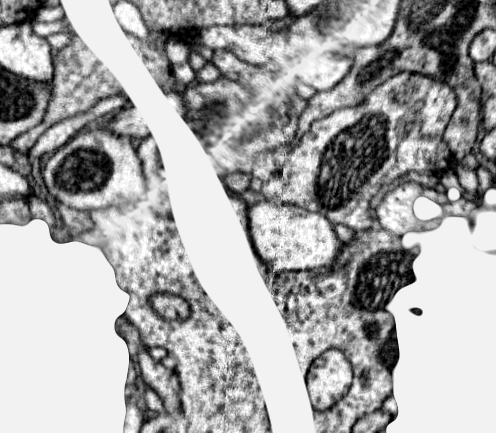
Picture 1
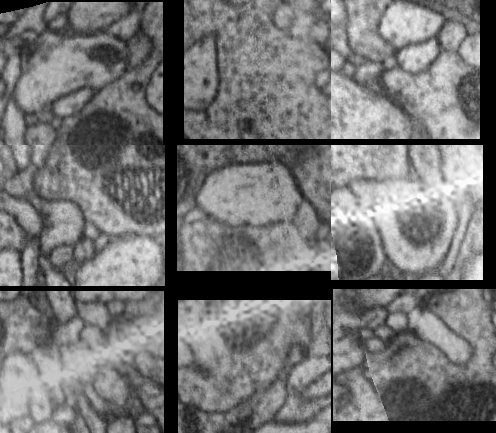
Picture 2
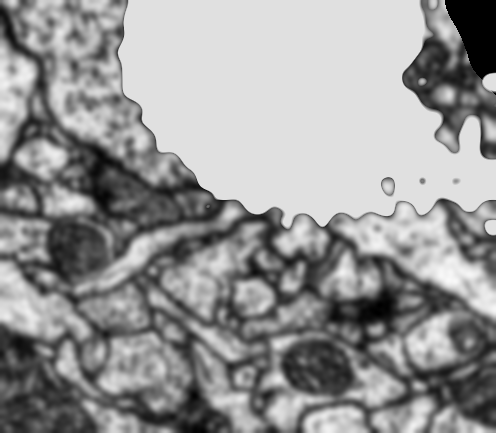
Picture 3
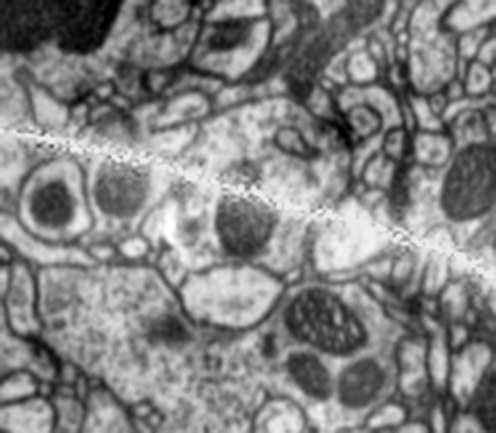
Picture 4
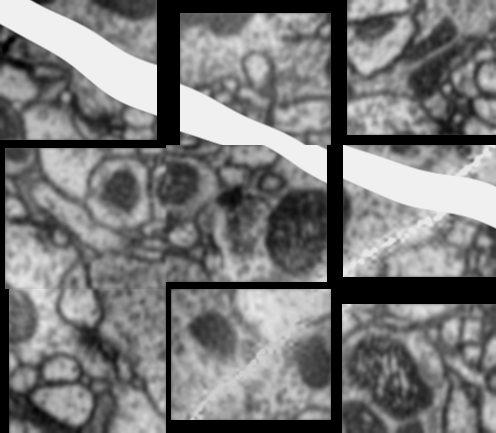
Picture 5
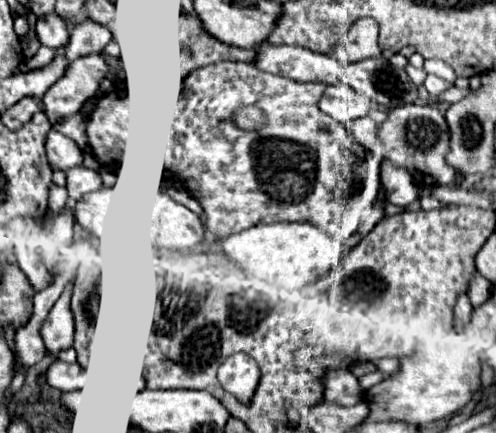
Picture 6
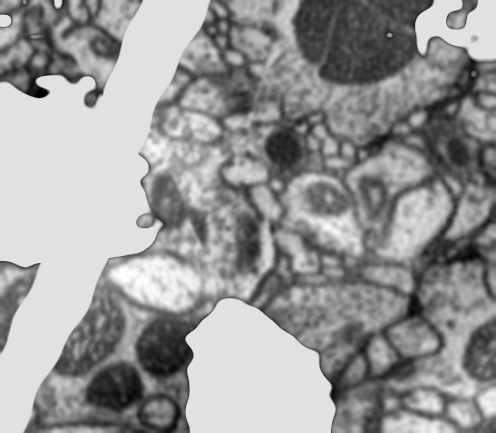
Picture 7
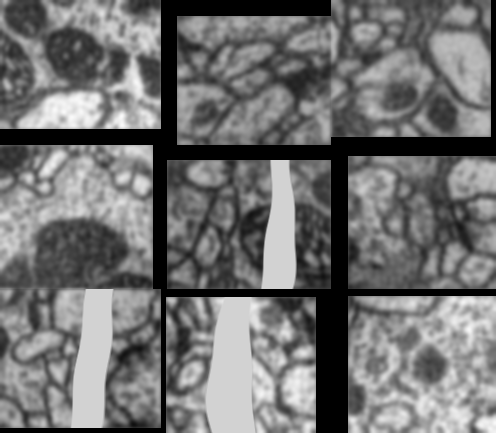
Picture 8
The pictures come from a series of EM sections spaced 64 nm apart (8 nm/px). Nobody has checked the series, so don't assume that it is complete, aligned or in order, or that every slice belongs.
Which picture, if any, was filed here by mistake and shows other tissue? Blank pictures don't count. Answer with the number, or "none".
3

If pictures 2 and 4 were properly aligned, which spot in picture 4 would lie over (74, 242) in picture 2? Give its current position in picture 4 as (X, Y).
(391, 275)

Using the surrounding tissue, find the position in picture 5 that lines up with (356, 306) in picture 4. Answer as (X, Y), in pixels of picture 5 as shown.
(417, 356)

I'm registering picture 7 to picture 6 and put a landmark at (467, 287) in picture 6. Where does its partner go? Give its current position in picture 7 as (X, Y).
(366, 359)

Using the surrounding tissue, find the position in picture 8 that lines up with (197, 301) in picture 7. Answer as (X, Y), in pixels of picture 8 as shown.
(112, 98)

